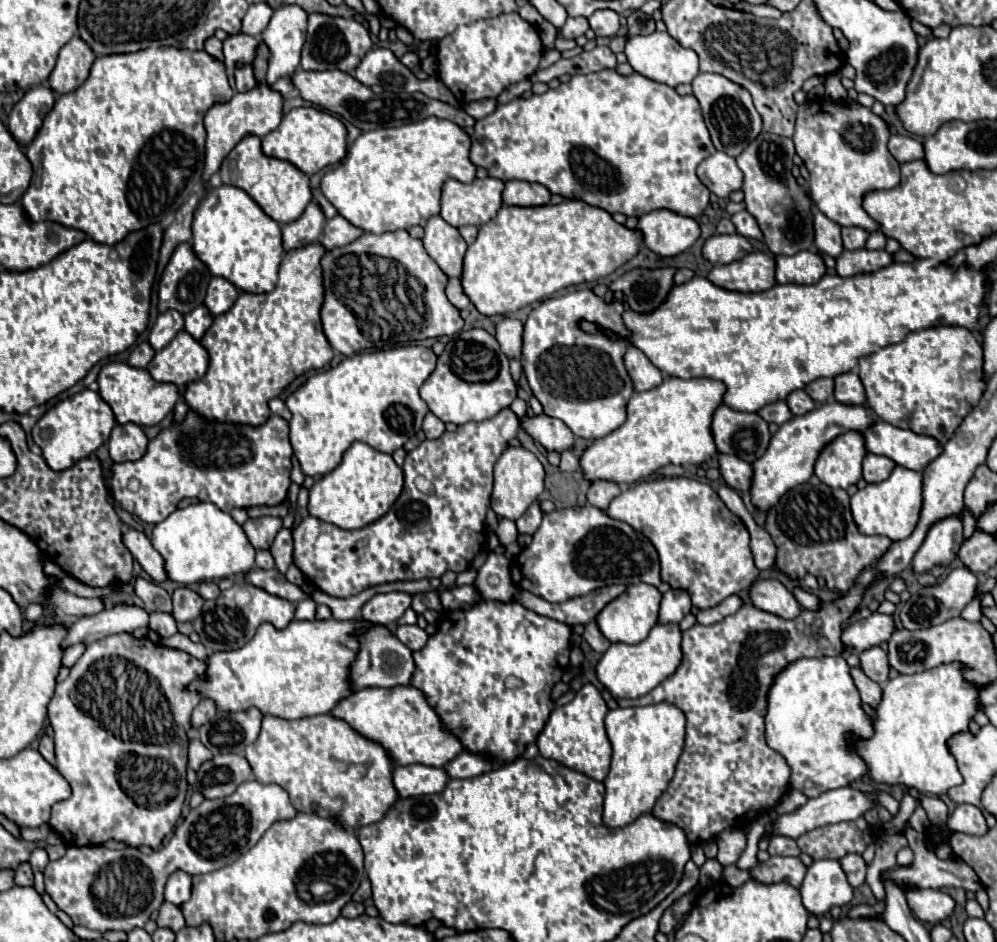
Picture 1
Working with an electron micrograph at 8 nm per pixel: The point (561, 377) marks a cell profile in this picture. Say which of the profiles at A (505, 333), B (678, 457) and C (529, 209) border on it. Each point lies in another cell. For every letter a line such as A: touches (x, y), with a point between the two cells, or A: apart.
A: touches (522, 338)
B: touches (622, 422)
C: touches (550, 296)

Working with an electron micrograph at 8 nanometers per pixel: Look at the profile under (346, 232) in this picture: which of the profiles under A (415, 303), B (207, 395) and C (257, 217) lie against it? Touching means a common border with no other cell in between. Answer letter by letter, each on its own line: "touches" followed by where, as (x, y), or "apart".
A: touches (346, 244)
B: touches (320, 237)
C: apart

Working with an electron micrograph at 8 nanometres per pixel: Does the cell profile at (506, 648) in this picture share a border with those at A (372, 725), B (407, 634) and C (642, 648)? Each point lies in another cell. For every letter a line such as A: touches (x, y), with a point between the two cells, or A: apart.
A: touches (439, 715)
B: touches (424, 646)
C: apart

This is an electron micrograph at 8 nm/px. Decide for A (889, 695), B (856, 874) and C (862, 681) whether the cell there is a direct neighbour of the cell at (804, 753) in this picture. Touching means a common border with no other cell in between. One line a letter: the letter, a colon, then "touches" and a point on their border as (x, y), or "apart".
A: touches (859, 753)
B: apart
C: touches (854, 686)

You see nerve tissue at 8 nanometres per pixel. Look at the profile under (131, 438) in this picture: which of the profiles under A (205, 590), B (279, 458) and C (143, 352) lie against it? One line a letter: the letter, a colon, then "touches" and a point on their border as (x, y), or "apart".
A: apart
B: touches (138, 458)
C: apart

